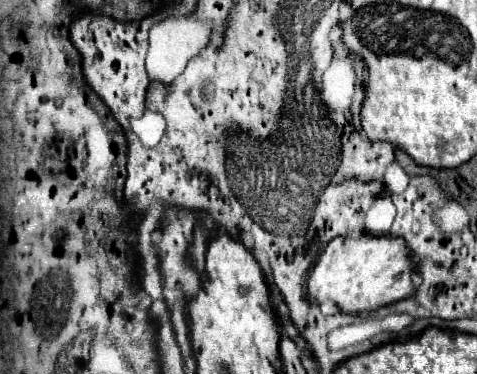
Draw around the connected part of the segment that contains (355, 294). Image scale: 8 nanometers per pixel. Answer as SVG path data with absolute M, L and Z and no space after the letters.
M363 233L357 239L335 237L325 247L313 271L309 273L309 281L307 281L309 299L315 303L323 303L331 299L341 307L343 313L365 315L379 307L411 297L413 271L415 265L411 261L411 253L405 245L405 239L401 237L391 237L391 235L377 237L367 233Z

